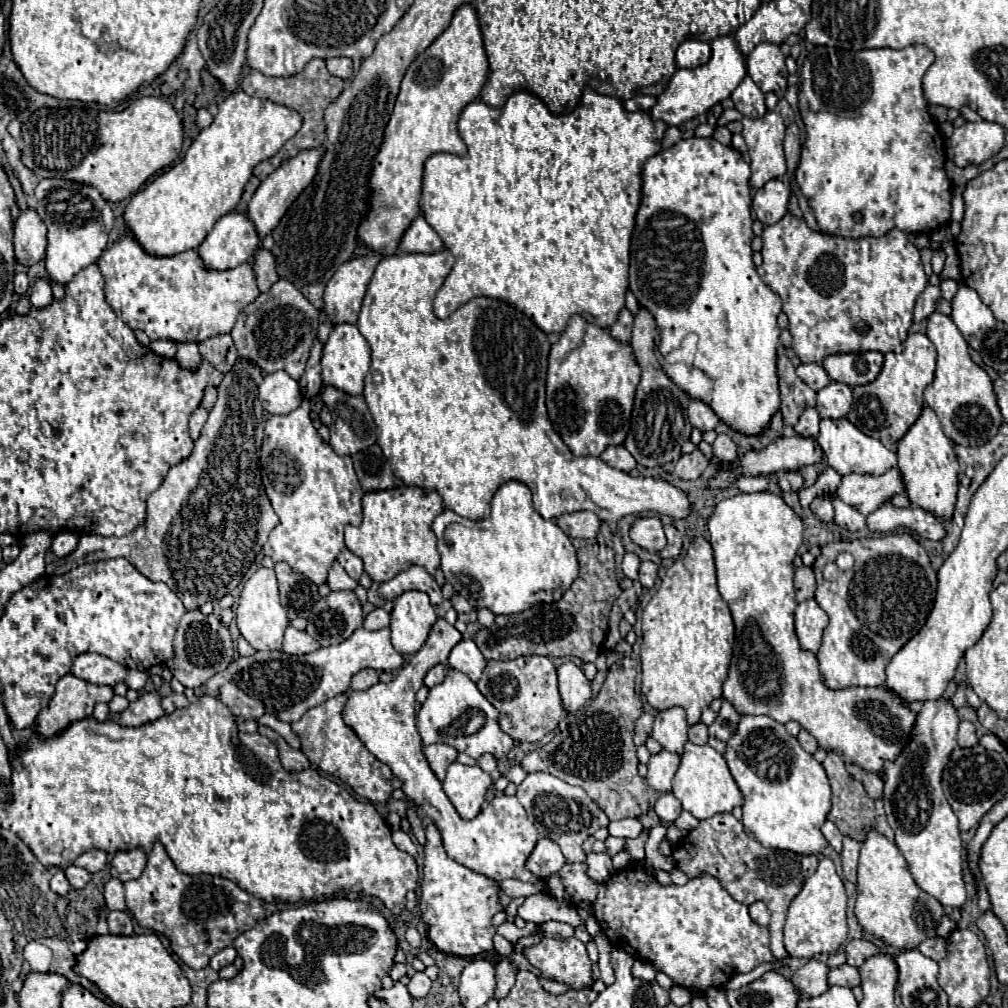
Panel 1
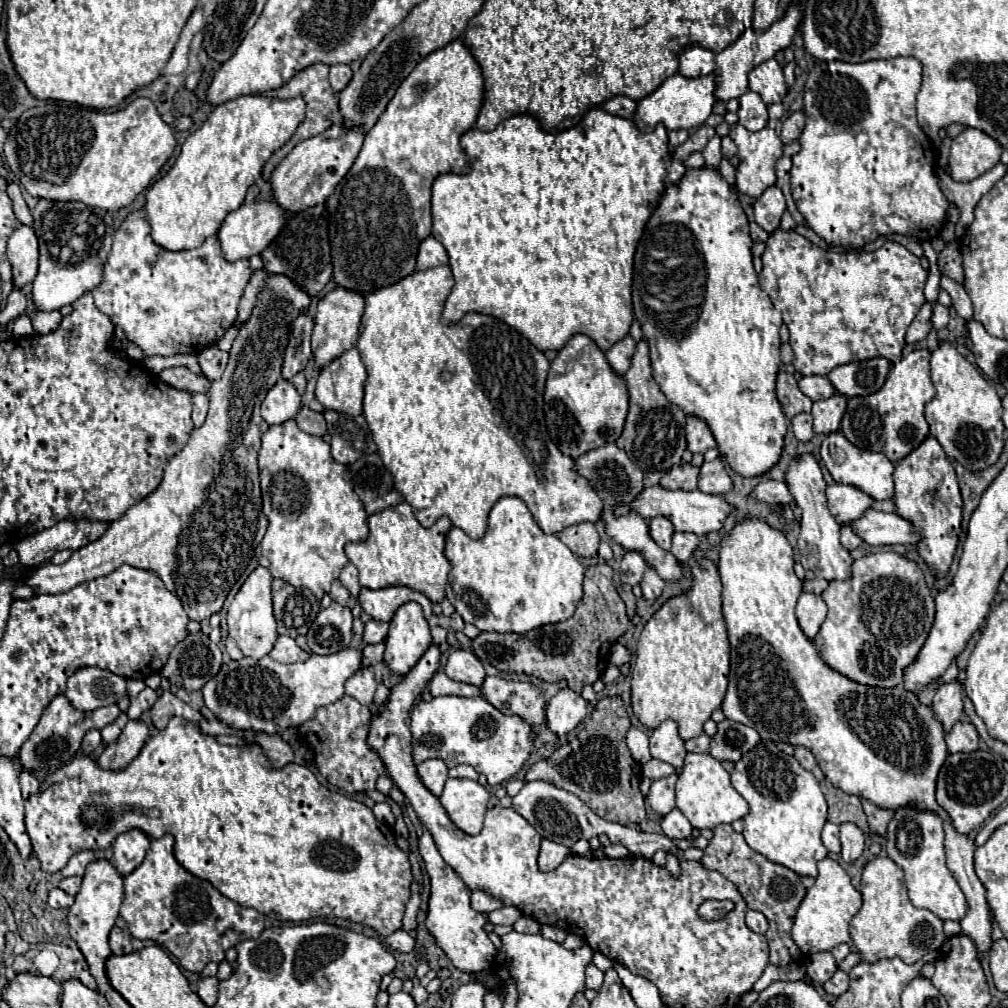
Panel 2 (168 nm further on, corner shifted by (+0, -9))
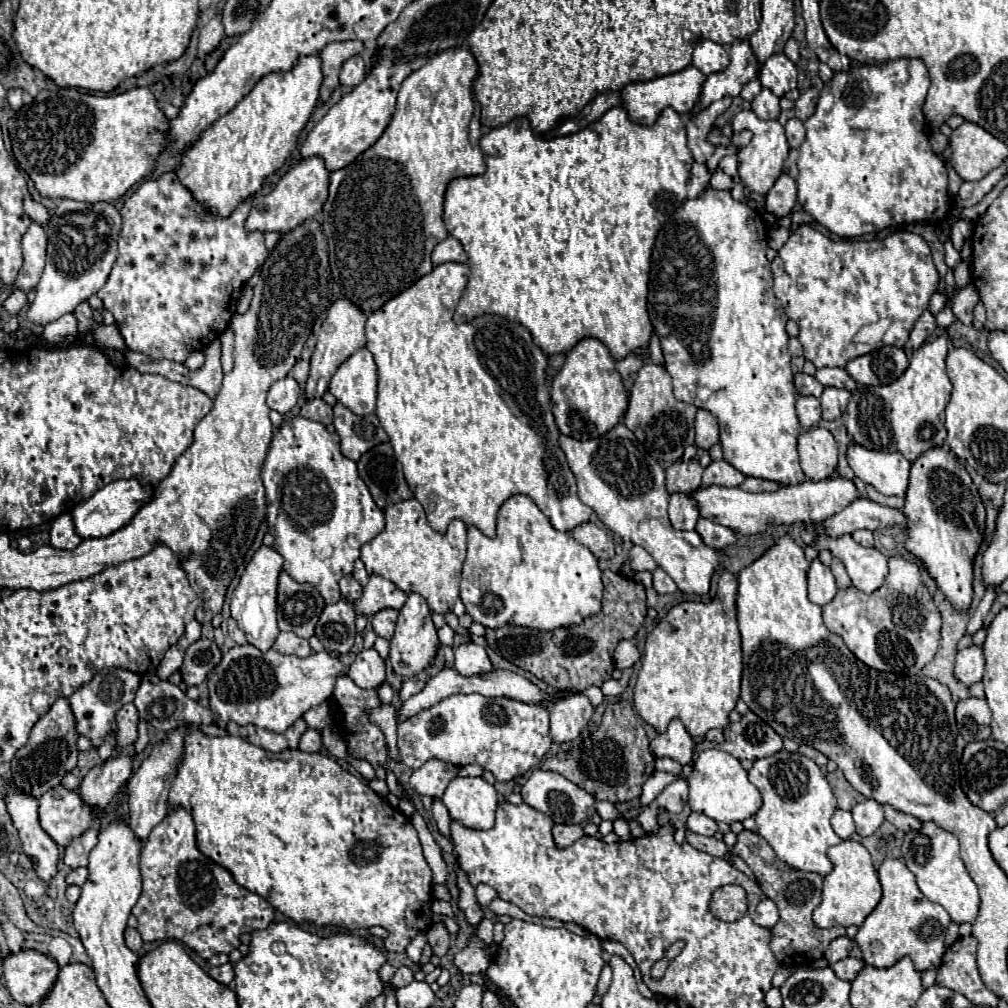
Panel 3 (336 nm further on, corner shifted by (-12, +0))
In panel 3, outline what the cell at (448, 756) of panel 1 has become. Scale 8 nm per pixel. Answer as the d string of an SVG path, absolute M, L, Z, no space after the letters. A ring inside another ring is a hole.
M433 758L433 760L425 762L419 770L415 770L409 782L417 794L441 798L447 784L457 776L457 772L459 772L459 768L453 766L451 762Z

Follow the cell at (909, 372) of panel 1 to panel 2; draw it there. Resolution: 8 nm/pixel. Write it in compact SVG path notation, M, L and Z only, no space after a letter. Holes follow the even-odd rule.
M915 349L889 371L885 385L867 397L851 397L843 415L839 431L859 449L883 453L889 461L897 463L917 449L929 435L929 425L923 417L925 405L935 397L935 387L929 375L931 353Z

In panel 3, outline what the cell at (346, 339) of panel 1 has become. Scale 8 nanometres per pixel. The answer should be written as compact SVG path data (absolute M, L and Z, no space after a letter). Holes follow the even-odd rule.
M367 348L351 354L333 374L329 392L359 416L375 412L377 364Z

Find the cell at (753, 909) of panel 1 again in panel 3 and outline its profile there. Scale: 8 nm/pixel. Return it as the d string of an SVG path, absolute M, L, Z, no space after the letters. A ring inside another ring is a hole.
M761 900L759 906L757 906L757 914L753 918L759 926L765 926L765 928L773 928L779 920L779 912L777 912L777 906L773 900Z

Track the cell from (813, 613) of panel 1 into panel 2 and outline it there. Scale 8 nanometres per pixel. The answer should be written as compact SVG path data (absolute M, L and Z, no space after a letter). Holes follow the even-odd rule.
M801 591L801 597L797 601L797 621L803 629L803 633L813 639L827 615L827 605L823 601L821 595L815 595L815 593L809 593L809 591Z

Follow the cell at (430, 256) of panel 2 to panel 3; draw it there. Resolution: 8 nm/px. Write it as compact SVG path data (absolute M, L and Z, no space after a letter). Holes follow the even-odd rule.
M449 236L435 246L435 250L431 254L431 260L433 260L435 266L445 264L445 262L467 262L467 254L465 254L461 242L457 238Z

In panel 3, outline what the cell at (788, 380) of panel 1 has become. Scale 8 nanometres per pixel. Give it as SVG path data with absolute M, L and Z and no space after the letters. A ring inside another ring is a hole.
M799 372L795 374L795 390L799 396L815 396L819 398L821 392L823 392L823 386L809 374L805 372Z

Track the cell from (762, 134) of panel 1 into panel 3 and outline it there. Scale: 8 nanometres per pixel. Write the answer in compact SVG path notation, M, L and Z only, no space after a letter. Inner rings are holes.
M741 110L733 118L733 132L741 132L743 128L751 130L753 138L737 154L739 156L739 176L751 192L767 194L771 190L771 186L775 184L775 180L779 178L779 174L783 172L783 162L785 162L787 152L789 152L789 144L787 144L787 138L785 138L785 128L777 120L759 120L751 110Z

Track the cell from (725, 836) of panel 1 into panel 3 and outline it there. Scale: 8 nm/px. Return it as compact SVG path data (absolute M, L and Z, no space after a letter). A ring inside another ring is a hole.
M743 830L737 834L737 842L731 848L733 854L737 854L739 858L743 858L743 862L753 870L757 884L761 886L763 894L773 900L779 908L779 922L777 926L771 928L771 950L775 954L775 958L785 964L785 966L809 966L813 960L823 958L823 952L827 950L829 942L845 936L845 928L843 926L835 926L835 928L827 928L821 930L813 924L811 914L817 908L817 904L821 902L821 884L823 884L823 876L813 874L813 872L803 872L803 870L791 870L789 866L785 866L785 862L781 862L777 858L777 854L773 852L773 848L767 844L765 838L761 838L757 832L751 830ZM791 872L793 872L793 892L791 892Z

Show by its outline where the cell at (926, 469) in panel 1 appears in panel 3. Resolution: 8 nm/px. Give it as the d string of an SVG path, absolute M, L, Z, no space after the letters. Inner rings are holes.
M947 446L927 450L911 464L903 512L909 530L905 532L907 550L923 560L929 574L955 608L967 610L973 596L973 558L985 530L985 506L965 466Z

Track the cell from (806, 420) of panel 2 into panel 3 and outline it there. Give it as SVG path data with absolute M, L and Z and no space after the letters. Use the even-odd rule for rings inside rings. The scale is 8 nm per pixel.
M799 396L797 398L797 416L799 416L799 422L805 430L809 428L815 428L821 420L821 404L817 398L813 396Z

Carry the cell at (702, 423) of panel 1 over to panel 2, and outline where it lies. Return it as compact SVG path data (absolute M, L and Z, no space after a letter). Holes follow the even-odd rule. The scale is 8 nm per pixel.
M695 415L687 417L687 449L691 453L705 453L707 449L715 447L715 439L713 433L709 431L707 423L701 421Z

